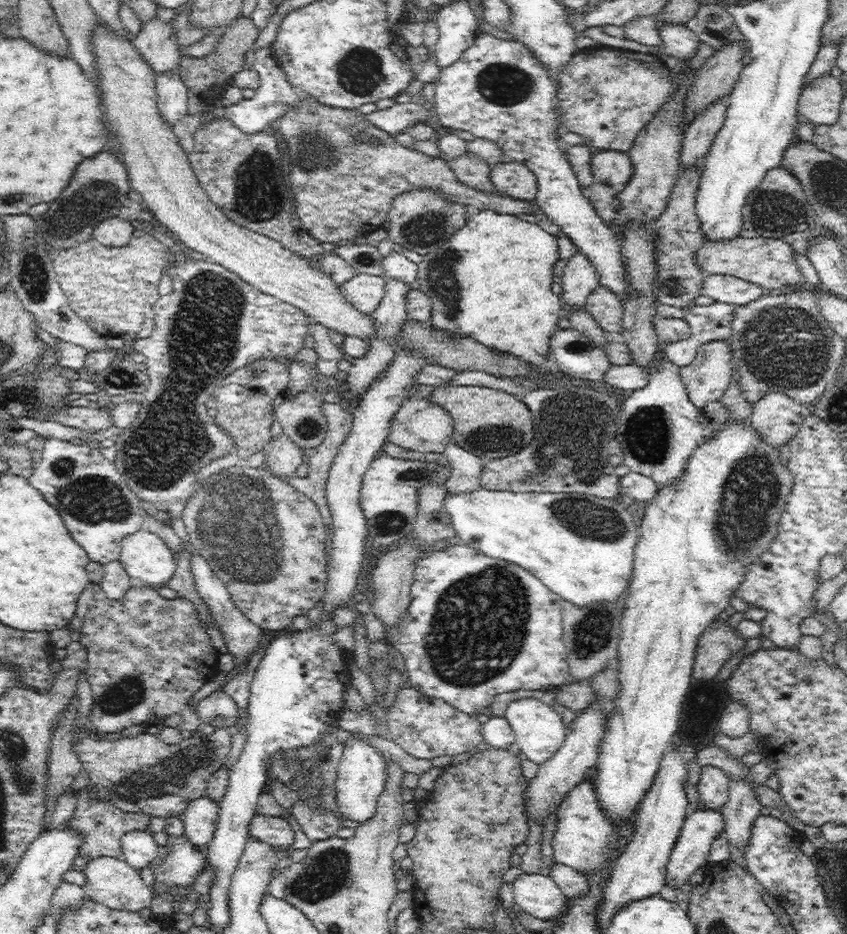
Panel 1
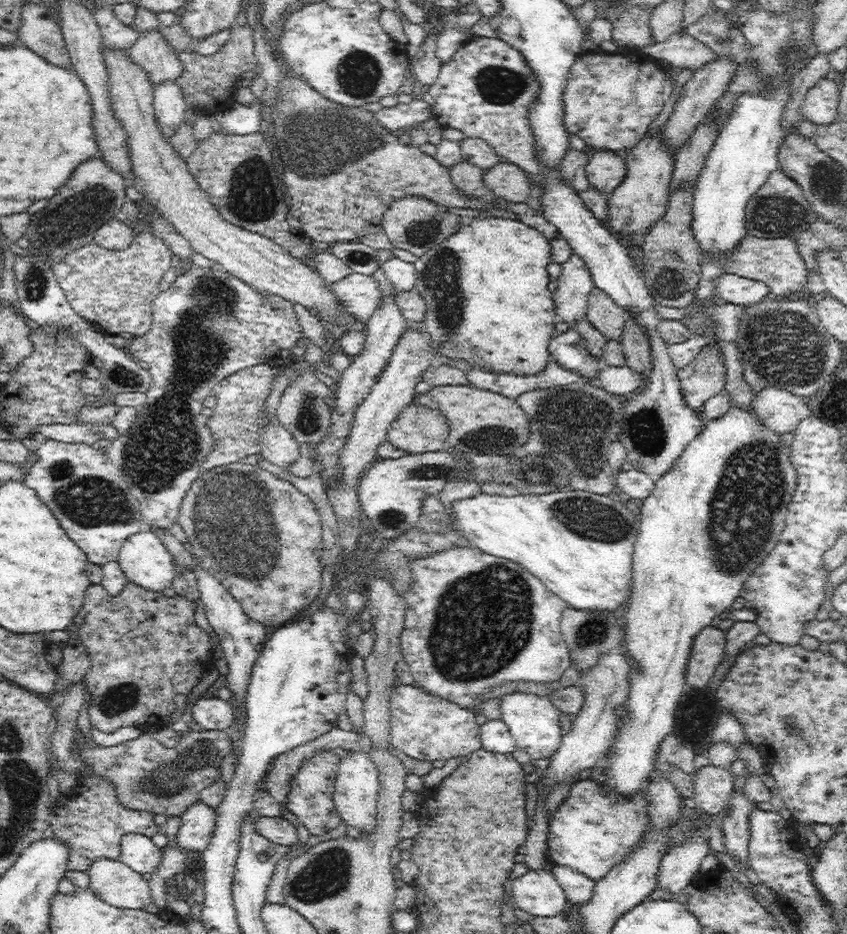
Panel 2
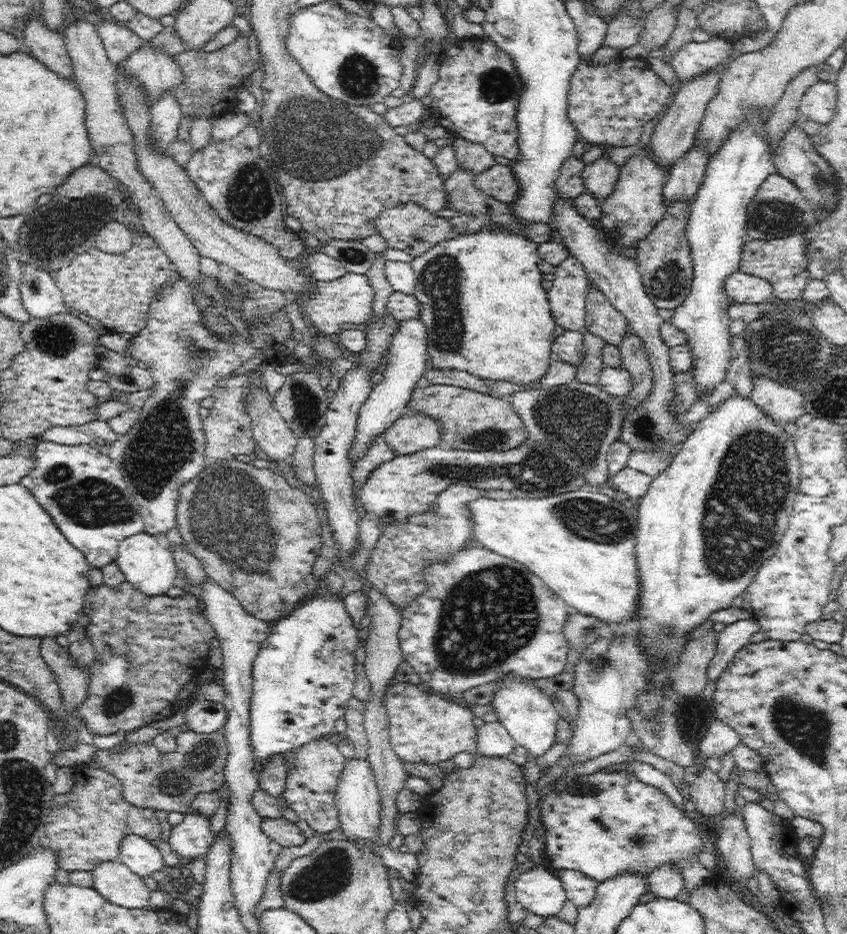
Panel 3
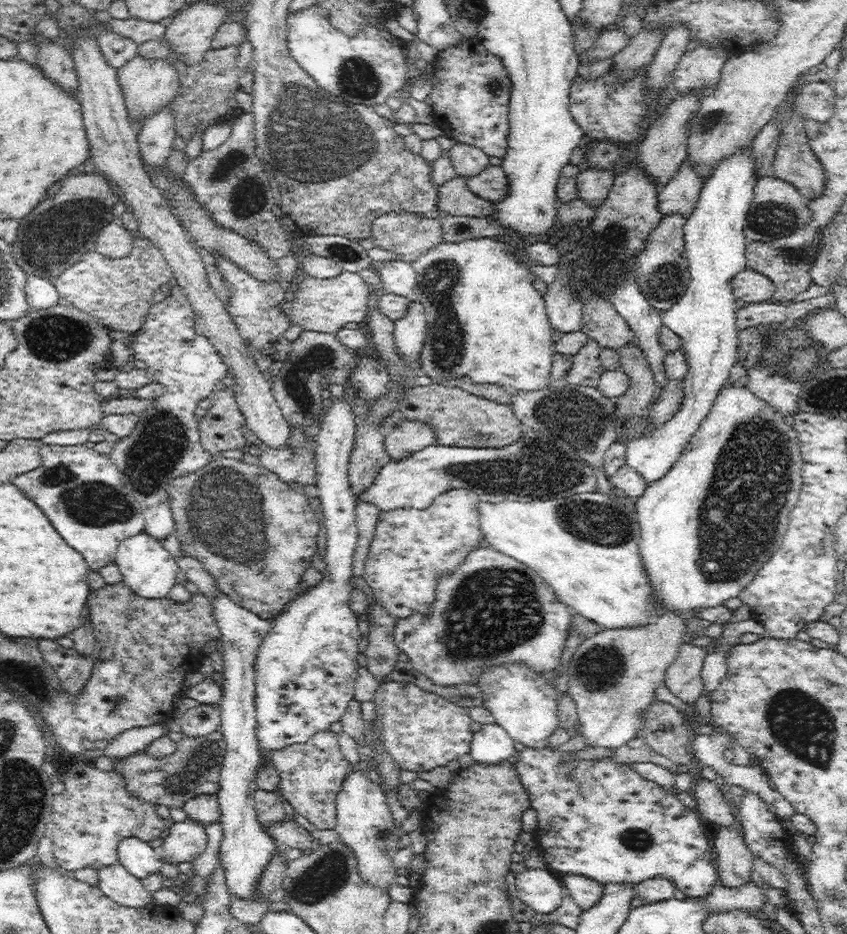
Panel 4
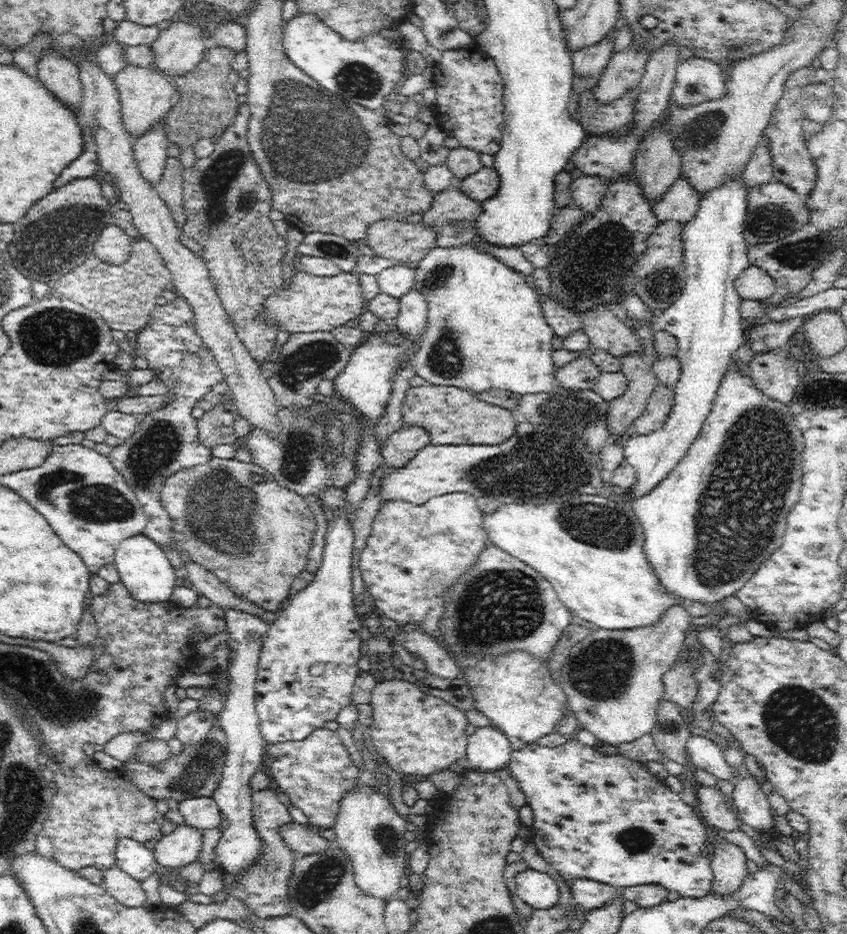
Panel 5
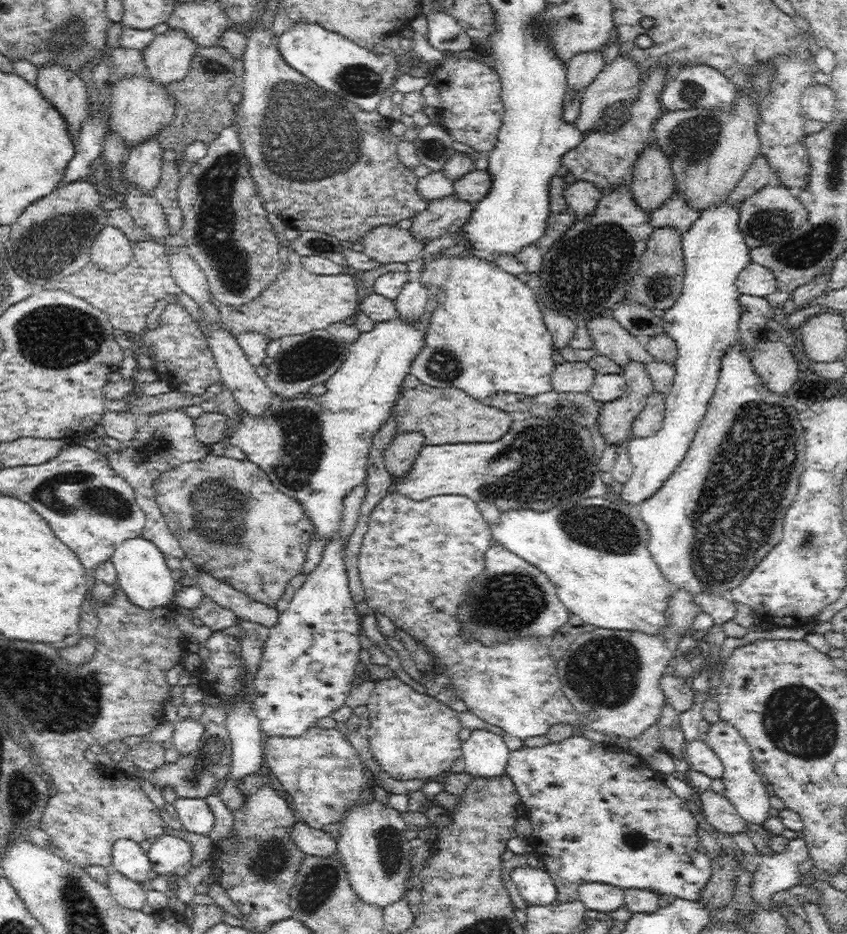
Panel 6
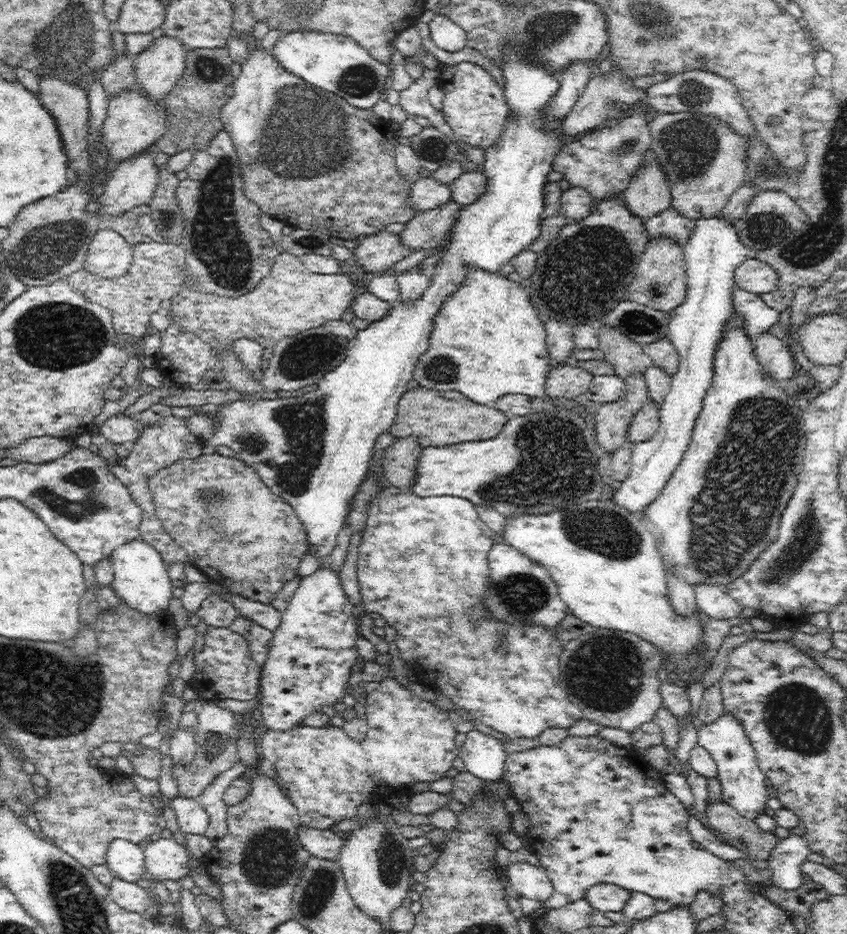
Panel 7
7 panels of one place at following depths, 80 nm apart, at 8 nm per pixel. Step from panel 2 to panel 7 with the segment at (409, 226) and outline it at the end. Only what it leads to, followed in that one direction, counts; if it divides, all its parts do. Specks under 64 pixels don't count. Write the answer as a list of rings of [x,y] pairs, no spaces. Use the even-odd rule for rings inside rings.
[[[379,230],[377,233],[365,235],[357,241],[355,252],[356,265],[364,272],[384,274],[388,268],[409,256],[413,251],[407,248],[400,235]]]

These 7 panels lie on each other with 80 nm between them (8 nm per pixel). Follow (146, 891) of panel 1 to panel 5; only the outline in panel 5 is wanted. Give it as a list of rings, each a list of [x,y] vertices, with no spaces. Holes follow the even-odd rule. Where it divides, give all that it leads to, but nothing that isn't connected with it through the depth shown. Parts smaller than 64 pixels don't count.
[[[116,865],[103,871],[102,885],[124,906],[142,907],[146,902],[146,893],[142,889],[141,881]]]

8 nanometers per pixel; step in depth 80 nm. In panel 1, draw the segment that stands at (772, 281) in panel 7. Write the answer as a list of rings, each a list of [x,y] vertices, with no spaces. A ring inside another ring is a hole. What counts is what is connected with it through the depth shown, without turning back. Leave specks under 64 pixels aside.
[[[720,273],[705,274],[702,288],[703,294],[712,300],[732,304],[736,307],[744,306],[766,293],[758,284],[742,280],[737,276]]]

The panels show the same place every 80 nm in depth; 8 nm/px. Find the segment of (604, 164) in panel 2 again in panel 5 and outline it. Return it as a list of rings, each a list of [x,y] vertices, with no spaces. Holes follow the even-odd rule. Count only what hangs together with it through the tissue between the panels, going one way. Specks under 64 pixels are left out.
[[[581,175],[574,179],[569,188],[576,206],[587,214],[594,212],[600,203],[610,182],[600,179],[598,175]]]

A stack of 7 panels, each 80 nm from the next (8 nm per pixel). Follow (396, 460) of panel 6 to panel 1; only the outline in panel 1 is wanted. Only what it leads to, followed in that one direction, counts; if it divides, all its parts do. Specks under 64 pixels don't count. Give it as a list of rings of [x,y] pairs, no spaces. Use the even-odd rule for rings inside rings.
[[[419,394],[408,397],[400,406],[390,424],[387,440],[419,453],[444,453],[453,432],[453,420],[448,411]]]

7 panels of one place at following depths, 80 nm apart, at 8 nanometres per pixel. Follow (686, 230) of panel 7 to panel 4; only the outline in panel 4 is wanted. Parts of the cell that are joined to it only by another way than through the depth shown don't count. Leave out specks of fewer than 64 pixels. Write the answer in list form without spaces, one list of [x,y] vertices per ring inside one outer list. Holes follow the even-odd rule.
[[[686,159],[679,171],[667,182],[667,185],[658,193],[658,211],[662,218],[667,214],[680,213],[686,218],[694,210],[699,199],[704,179]]]

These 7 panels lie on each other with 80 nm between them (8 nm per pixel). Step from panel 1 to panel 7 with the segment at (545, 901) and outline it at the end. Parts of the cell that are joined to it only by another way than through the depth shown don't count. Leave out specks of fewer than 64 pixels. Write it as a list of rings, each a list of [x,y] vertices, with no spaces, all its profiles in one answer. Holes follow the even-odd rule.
[[[527,862],[508,863],[505,874],[520,898],[524,896],[542,903],[552,896],[553,884],[541,866]]]

